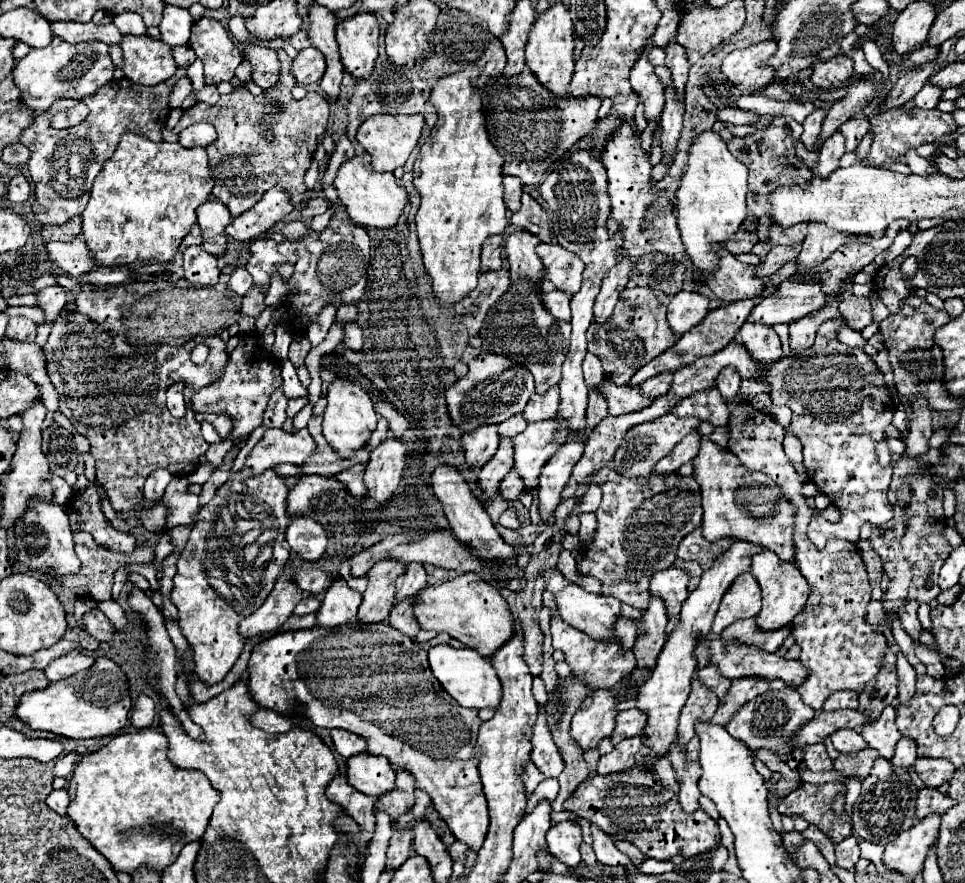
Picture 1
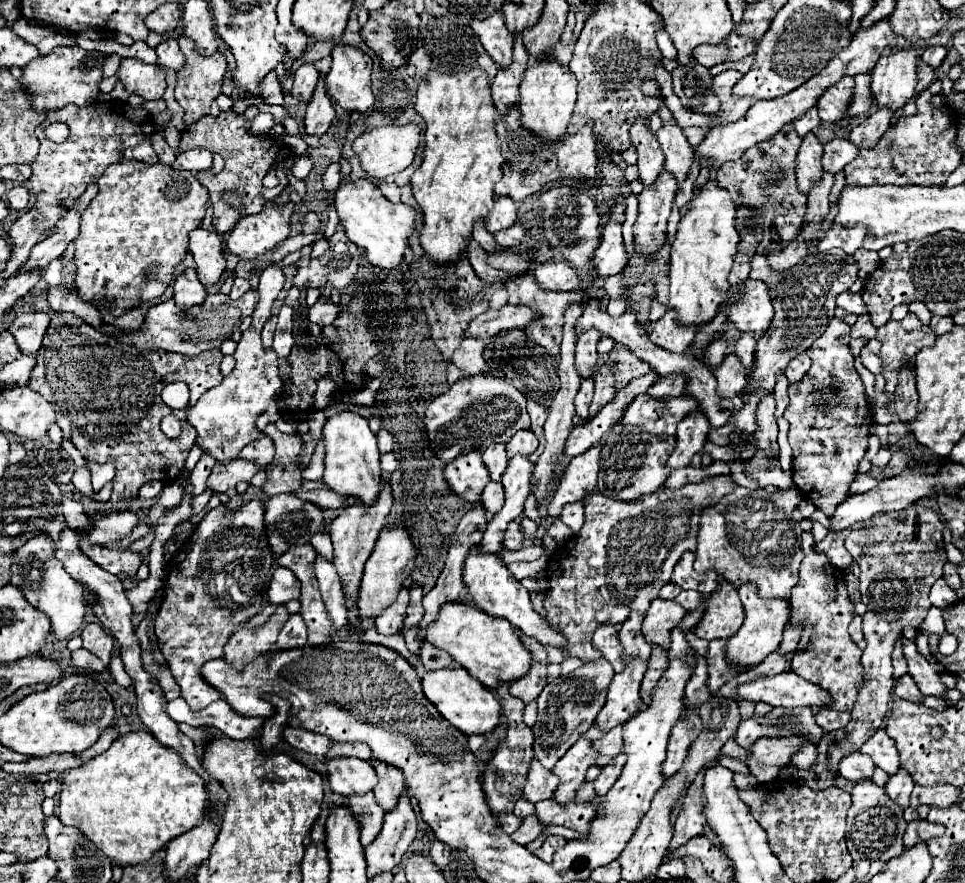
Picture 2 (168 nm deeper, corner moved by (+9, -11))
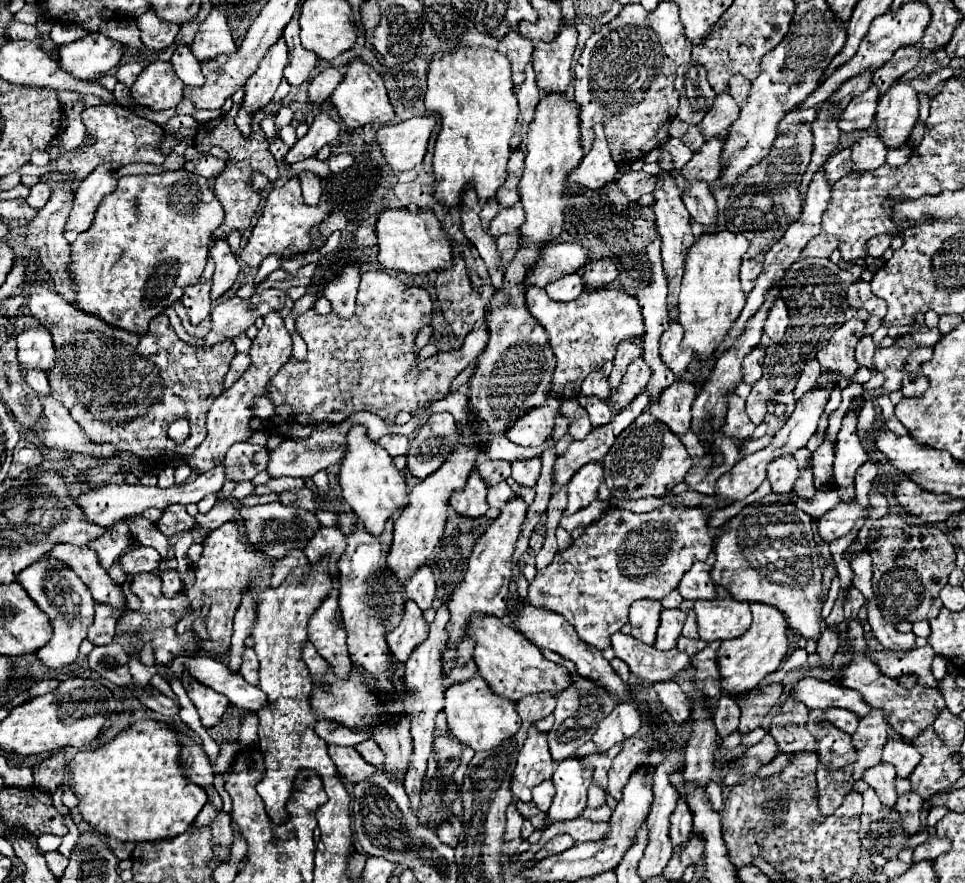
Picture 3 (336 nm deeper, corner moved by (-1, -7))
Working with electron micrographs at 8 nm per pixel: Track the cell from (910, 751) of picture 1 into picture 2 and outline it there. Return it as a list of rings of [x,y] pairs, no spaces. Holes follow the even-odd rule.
[[[898,771],[898,775],[892,775],[890,781],[886,783],[886,793],[892,801],[896,801],[902,809],[906,809],[910,805],[910,793],[912,793],[914,781],[910,779],[910,775],[906,775],[906,771]]]

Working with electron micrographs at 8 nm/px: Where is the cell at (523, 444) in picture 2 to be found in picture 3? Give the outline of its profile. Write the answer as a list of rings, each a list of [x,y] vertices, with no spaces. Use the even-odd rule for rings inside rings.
[[[540,457],[512,461],[512,479],[522,485],[534,485],[540,475],[540,465],[542,465]]]

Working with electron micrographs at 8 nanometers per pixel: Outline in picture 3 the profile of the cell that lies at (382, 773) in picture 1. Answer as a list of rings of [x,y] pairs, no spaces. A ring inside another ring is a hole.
[[[330,745],[328,747],[328,755],[334,761],[338,773],[344,779],[348,779],[350,783],[360,783],[360,781],[368,779],[372,773],[376,773],[376,767],[372,767],[370,763],[366,763],[362,759],[362,755],[354,747]]]

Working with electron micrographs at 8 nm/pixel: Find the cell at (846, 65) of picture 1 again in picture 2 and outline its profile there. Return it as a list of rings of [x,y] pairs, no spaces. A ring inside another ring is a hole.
[[[846,75],[846,79],[838,81],[834,87],[830,87],[830,91],[826,91],[826,95],[822,95],[822,99],[818,99],[816,107],[820,119],[838,125],[842,119],[846,119],[852,95],[854,95],[854,79]]]

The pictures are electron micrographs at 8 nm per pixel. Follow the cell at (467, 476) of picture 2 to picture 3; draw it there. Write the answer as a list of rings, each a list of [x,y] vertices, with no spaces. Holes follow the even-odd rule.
[[[474,469],[472,475],[468,475],[466,487],[452,493],[450,505],[460,515],[466,515],[466,517],[482,517],[488,511],[486,491],[488,491],[488,485],[484,483],[484,479],[480,479],[480,473]]]

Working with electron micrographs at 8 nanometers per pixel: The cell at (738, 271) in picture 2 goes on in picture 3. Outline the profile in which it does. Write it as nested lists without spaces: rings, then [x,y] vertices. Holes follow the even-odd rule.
[[[742,261],[740,281],[742,281],[742,289],[744,289],[746,293],[752,291],[754,281],[756,281],[756,277],[760,275],[760,271],[762,271],[762,263],[758,263],[758,261]]]

